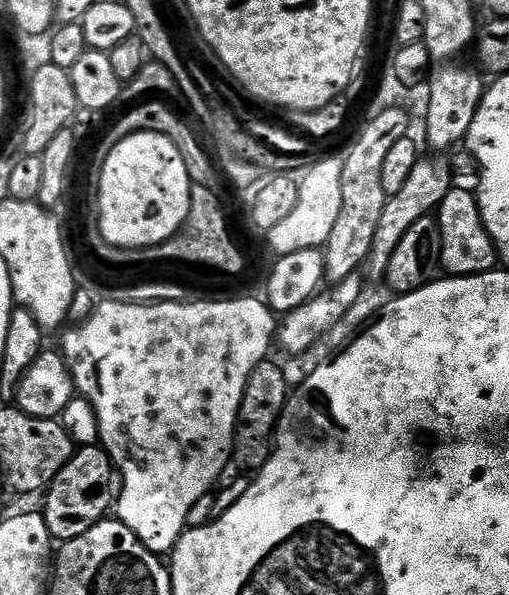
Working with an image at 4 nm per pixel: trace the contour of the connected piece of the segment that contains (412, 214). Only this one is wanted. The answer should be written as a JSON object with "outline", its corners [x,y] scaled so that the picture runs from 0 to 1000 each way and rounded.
{"outline":[[[847,262],[855,266],[825,264],[823,274],[804,294],[804,303],[788,314],[780,329],[760,334],[756,350],[749,356],[749,370],[741,375],[741,387],[733,390],[729,427],[717,439],[717,461],[733,476],[754,472],[764,437],[772,437],[772,424],[780,424],[780,410],[788,410],[788,397],[819,376],[819,370],[841,365],[874,336],[874,329],[890,318],[886,306],[886,279],[876,264]]]}

